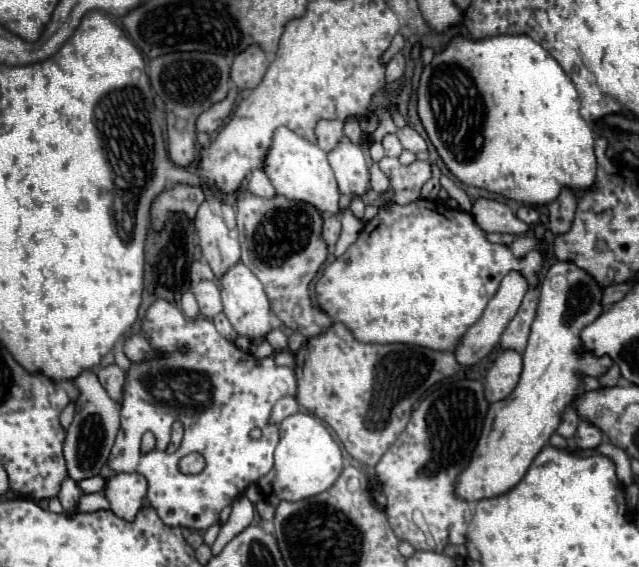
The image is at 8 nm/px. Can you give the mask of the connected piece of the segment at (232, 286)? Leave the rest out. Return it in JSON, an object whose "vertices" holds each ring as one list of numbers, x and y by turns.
{"vertices":[[237,262,235,266,231,266,221,278,221,300,223,300,223,312,229,318,229,322,233,324,235,332,241,336,247,336,249,340,265,340,265,334,271,330,271,306,269,300,265,296,265,290,261,286,261,282,257,280,257,276,243,264]]}

